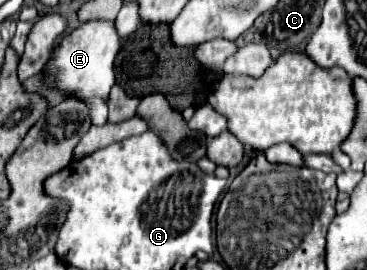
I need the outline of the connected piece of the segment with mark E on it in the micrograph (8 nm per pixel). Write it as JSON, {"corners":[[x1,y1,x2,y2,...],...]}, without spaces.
{"corners":[[112,21,82,23,72,33,64,35,58,45,52,47,50,59,42,67,42,85,52,87,68,97,76,97,90,109,90,121,104,125,108,115,106,95,114,85,114,59,120,51,120,37,114,31]]}

